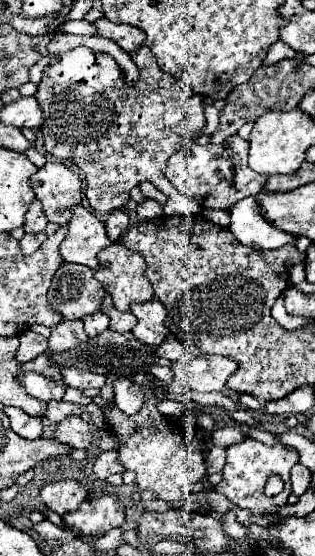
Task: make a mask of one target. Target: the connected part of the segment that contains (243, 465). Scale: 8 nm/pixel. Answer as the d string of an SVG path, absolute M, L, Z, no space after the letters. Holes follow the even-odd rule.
M247 439L243 443L227 447L227 461L225 461L225 467L223 467L223 479L221 479L219 485L215 485L215 489L217 489L217 493L225 495L237 507L247 507L253 515L265 515L269 519L269 523L279 523L281 521L279 509L283 505L287 505L287 497L291 495L289 471L297 461L299 461L299 453L295 453L291 449L267 447L267 445L263 445L255 439ZM271 473L279 473L285 481L285 489L275 497L267 497L263 493L263 487L265 487L267 477Z

